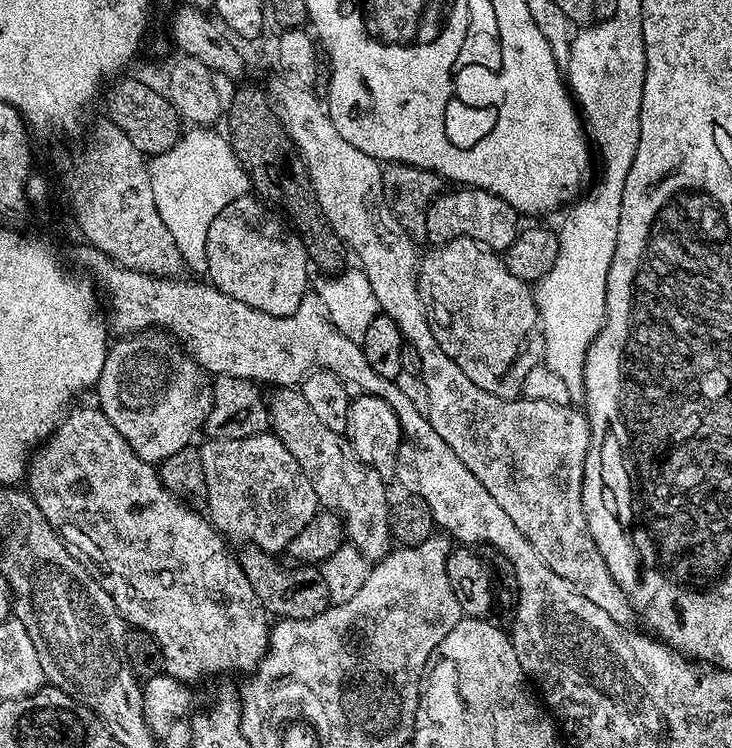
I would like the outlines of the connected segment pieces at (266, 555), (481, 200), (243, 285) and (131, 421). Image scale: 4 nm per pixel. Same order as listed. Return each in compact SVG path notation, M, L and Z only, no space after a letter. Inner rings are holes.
M244 546L238 552L238 559L246 578L250 578L250 586L254 586L254 594L264 604L264 609L273 617L282 620L309 620L322 614L330 607L326 578L322 578L319 567L291 566L287 568L279 564L277 557L270 552L263 552L255 546Z
M460 186L457 192L445 190L437 196L436 201L428 207L424 231L427 239L433 245L445 244L454 238L470 238L492 249L493 252L503 253L516 241L516 236L522 231L521 213L515 212L502 198L490 194L481 188Z
M252 194L230 202L210 223L206 262L211 287L266 314L294 314L310 288L310 261L300 237L265 201Z
M163 330L136 332L133 336L120 336L109 347L102 374L94 389L100 411L110 418L114 430L126 438L130 450L138 454L146 463L159 465L161 460L178 454L178 450L189 447L196 436L196 431L205 427L212 409L212 385L210 376L199 362L184 351L179 340Z

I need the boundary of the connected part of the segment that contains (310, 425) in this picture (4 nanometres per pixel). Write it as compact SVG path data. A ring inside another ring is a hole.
M280 386L268 400L270 428L276 437L294 454L294 462L302 466L321 509L335 512L344 521L344 530L351 547L357 548L369 560L375 562L388 555L393 547L392 531L388 525L390 499L389 485L366 462L354 454L352 445L341 433L330 430L310 410L306 398L295 387Z

